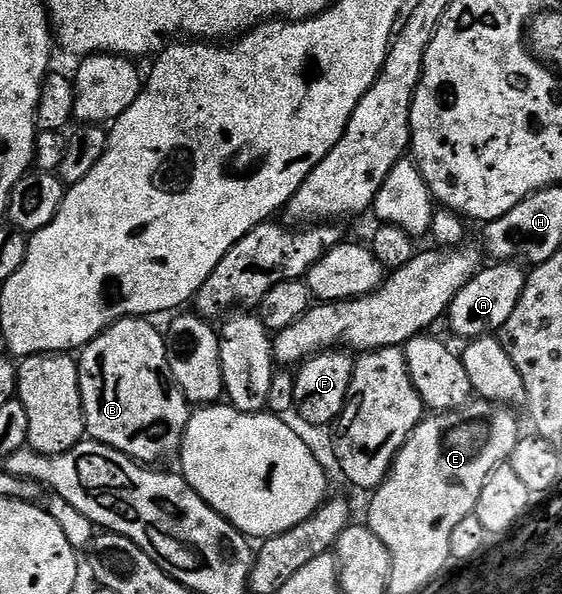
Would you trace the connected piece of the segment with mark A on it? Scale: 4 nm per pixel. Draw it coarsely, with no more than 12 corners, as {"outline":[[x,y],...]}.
{"outline":[[486,265],[455,296],[448,329],[464,340],[507,324],[526,271]]}

